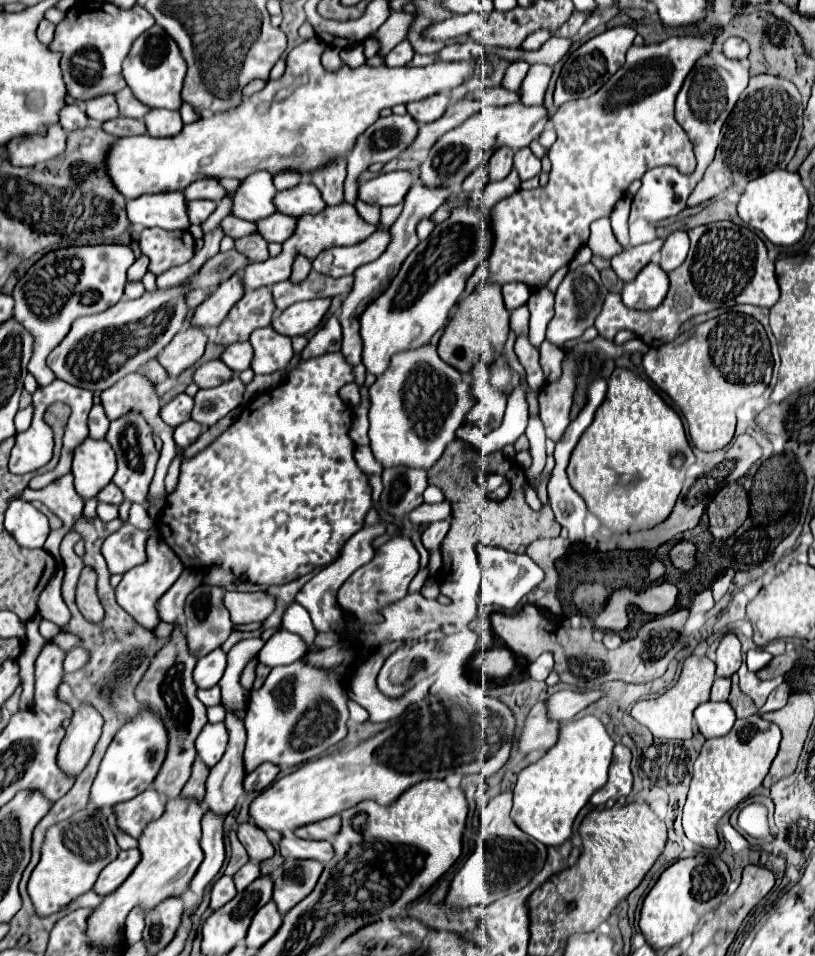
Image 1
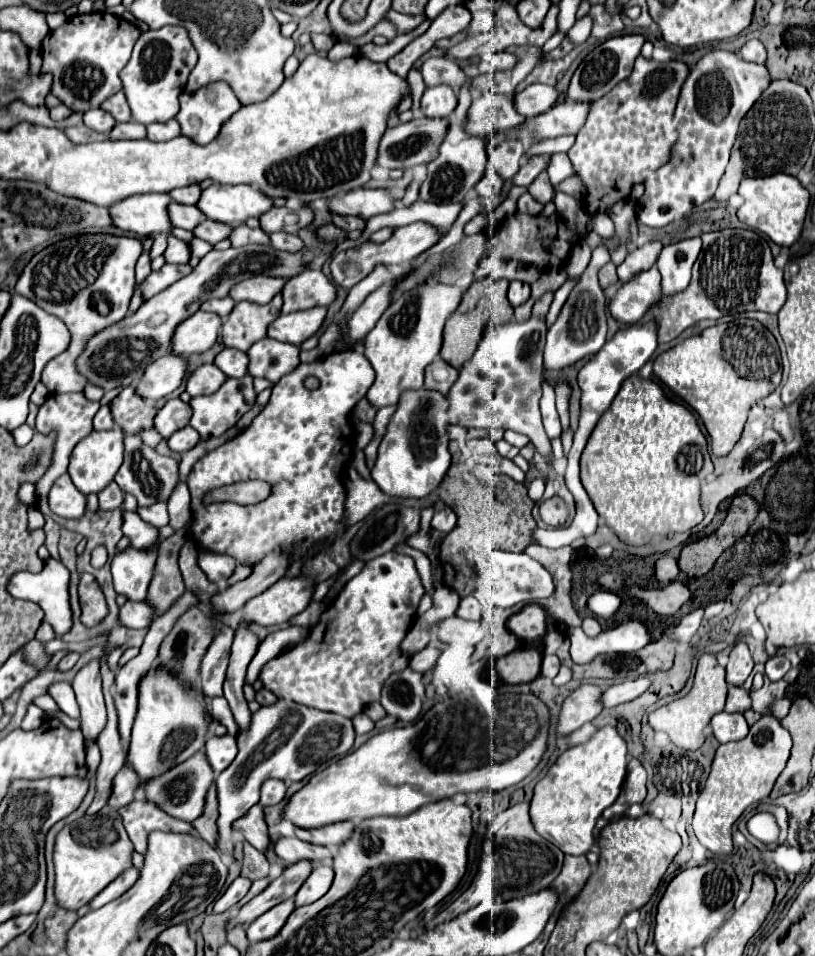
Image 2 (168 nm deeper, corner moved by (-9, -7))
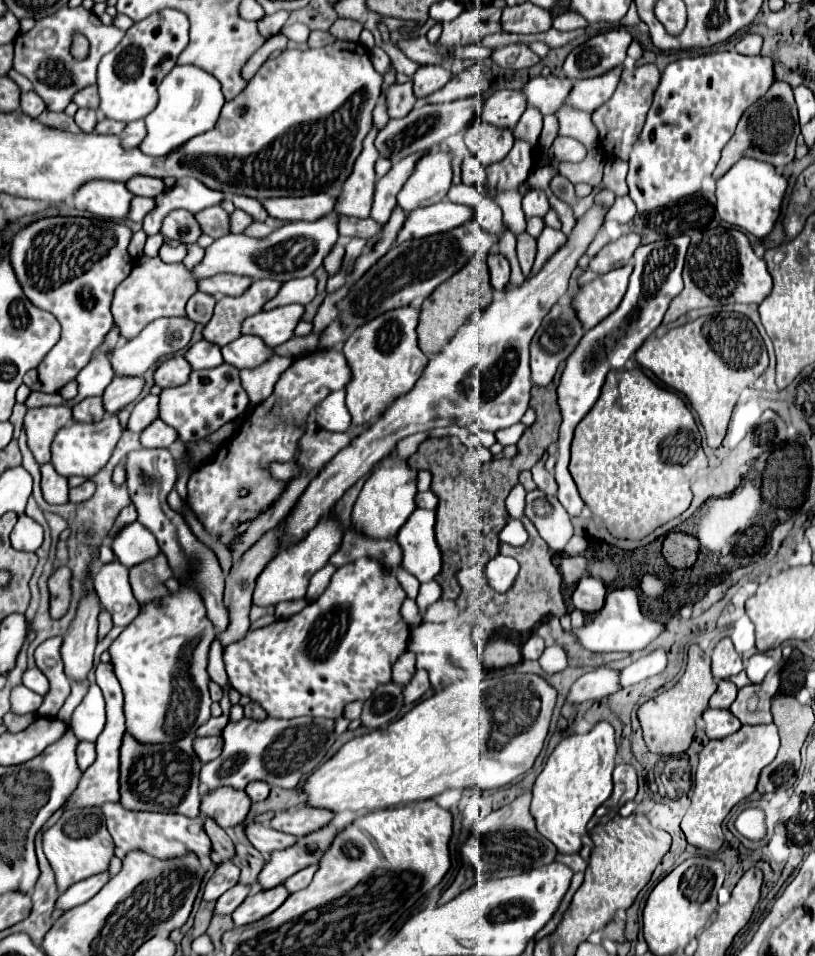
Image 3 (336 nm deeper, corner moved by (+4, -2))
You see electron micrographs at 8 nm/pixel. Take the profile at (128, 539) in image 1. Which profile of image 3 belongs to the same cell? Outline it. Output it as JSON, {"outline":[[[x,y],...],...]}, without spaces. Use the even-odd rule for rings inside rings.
{"outline":[[[110,562],[100,568],[94,576],[94,590],[98,590],[102,606],[112,614],[114,626],[124,628],[136,618],[140,604],[130,590],[128,568],[120,562]]]}

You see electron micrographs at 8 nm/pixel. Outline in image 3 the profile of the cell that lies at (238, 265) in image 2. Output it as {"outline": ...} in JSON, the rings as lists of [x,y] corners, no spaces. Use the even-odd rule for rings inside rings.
{"outline":[[[326,214],[314,222],[288,222],[276,228],[266,238],[250,238],[244,234],[226,234],[218,238],[208,250],[204,260],[194,268],[194,278],[208,278],[220,272],[230,272],[248,278],[274,278],[288,282],[314,274],[338,240],[338,216]]]}

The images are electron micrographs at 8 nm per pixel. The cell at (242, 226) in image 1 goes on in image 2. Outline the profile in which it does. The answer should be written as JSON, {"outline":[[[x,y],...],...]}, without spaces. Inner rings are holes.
{"outline":[[[205,219],[205,221],[201,223],[201,227],[197,227],[197,229],[193,231],[193,235],[197,235],[197,237],[209,241],[211,245],[215,245],[215,243],[219,243],[219,241],[223,241],[223,239],[229,239],[231,231],[233,231],[233,225],[225,225],[225,223],[219,223],[219,221]]]}

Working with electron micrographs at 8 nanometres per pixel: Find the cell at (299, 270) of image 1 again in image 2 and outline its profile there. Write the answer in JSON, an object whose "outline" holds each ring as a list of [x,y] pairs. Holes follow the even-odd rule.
{"outline":[[[271,233],[271,245],[279,251],[287,253],[301,253],[305,249],[305,243],[299,239],[299,235],[289,235],[289,233]]]}

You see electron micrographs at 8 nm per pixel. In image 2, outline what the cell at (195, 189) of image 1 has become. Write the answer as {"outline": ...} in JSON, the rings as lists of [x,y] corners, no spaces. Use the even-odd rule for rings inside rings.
{"outline":[[[189,185],[189,187],[181,187],[181,189],[175,189],[171,191],[171,199],[175,203],[183,203],[183,205],[197,205],[199,199],[201,199],[201,193],[203,189],[199,185]]]}

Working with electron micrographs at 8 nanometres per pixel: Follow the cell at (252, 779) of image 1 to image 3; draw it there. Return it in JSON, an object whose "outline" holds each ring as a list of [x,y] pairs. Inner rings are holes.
{"outline":[[[250,782],[244,792],[250,796],[252,802],[260,802],[260,800],[266,800],[268,798],[268,792],[270,792],[270,786],[266,782]]]}

